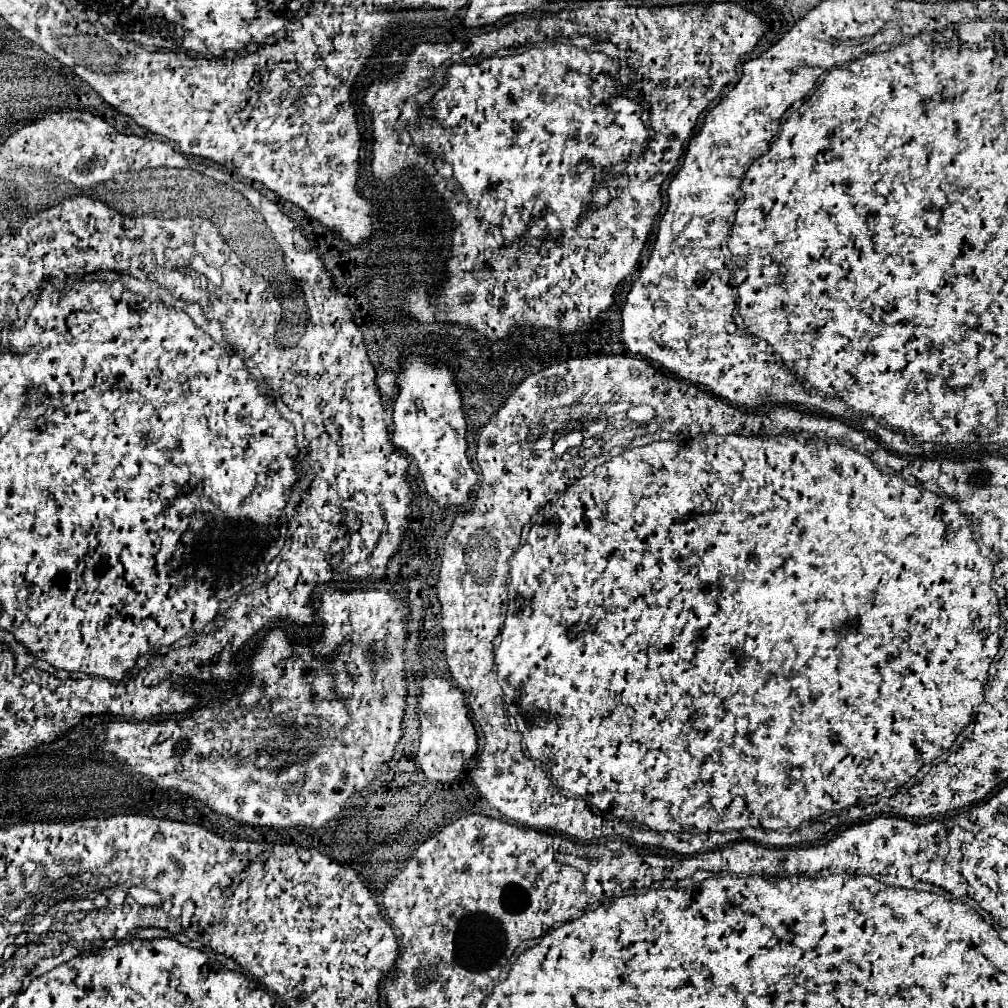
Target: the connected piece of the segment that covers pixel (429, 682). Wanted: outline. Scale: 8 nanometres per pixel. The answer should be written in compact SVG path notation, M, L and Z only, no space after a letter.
M425 674L421 680L419 696L419 752L417 760L425 776L433 782L455 780L465 766L473 760L477 752L477 734L467 716L463 692L451 686L445 678L435 674Z

